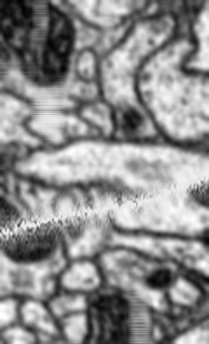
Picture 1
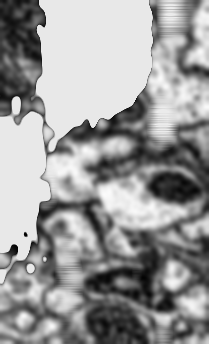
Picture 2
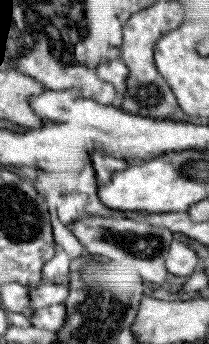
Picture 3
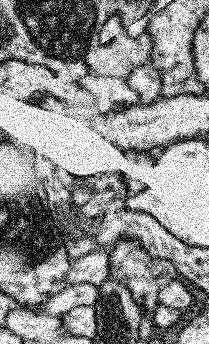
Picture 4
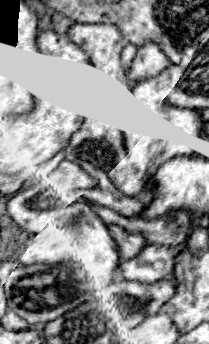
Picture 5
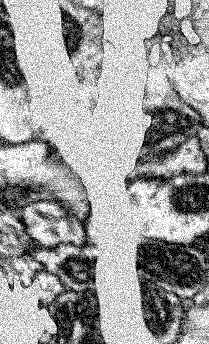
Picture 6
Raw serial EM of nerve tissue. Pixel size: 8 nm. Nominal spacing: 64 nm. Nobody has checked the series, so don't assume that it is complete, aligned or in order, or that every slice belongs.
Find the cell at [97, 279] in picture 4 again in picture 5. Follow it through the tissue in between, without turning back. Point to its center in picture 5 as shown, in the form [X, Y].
[159, 334]

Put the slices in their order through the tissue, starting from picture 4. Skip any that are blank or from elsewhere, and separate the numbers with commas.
4, 1, 3, 2, 6, 5

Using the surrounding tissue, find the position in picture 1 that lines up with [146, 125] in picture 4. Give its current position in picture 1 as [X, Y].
[115, 161]

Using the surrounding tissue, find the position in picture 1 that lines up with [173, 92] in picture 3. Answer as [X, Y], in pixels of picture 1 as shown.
[153, 119]

